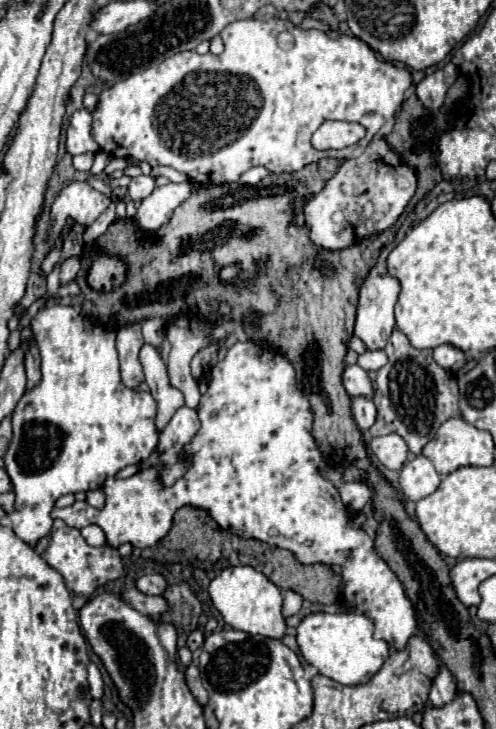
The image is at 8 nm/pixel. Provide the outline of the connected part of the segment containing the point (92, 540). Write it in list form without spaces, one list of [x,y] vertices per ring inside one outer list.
[[[95,524],[84,527],[82,536],[84,536],[84,540],[88,540],[88,544],[92,544],[92,546],[104,546],[104,544],[106,544],[104,532]]]

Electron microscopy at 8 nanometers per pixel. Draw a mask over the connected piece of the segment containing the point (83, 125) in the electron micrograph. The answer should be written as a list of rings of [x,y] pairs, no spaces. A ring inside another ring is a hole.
[[[80,108],[72,114],[66,130],[66,152],[76,156],[84,152],[98,152],[96,142],[90,136],[90,122],[92,116],[86,108]]]

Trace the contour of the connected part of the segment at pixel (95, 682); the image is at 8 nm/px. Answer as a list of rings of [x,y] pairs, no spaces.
[[[90,662],[88,665],[88,684],[90,684],[90,694],[92,698],[99,700],[103,696],[104,682],[99,667]]]

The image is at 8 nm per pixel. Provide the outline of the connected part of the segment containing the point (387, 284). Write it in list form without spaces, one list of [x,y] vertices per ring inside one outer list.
[[[368,274],[360,286],[356,330],[368,350],[386,346],[388,336],[396,328],[394,306],[400,294],[400,282],[388,274]]]

